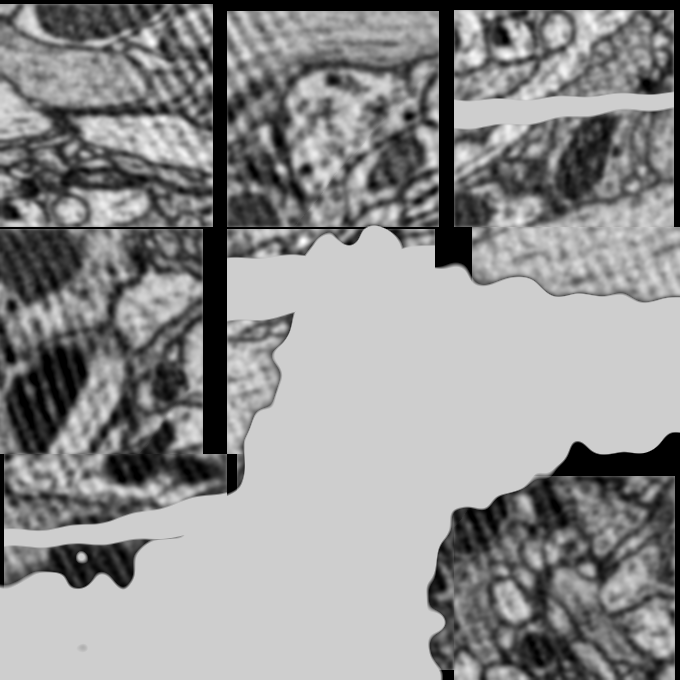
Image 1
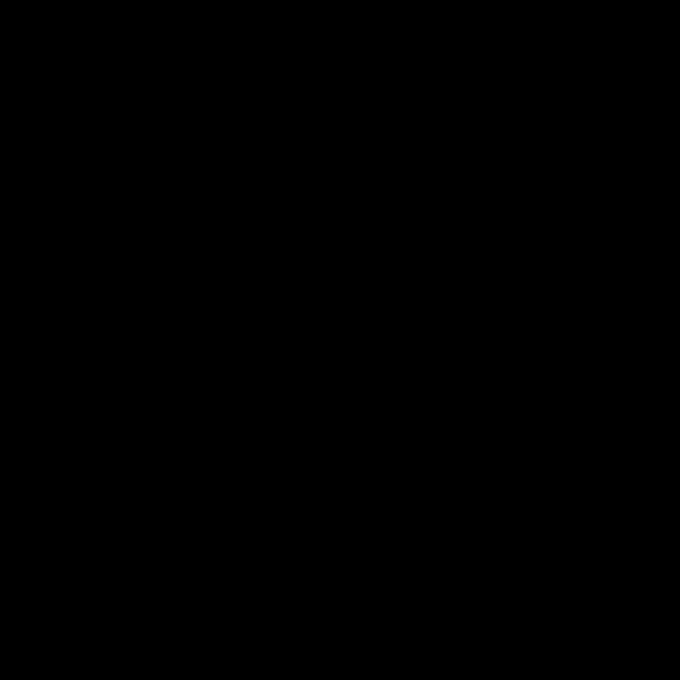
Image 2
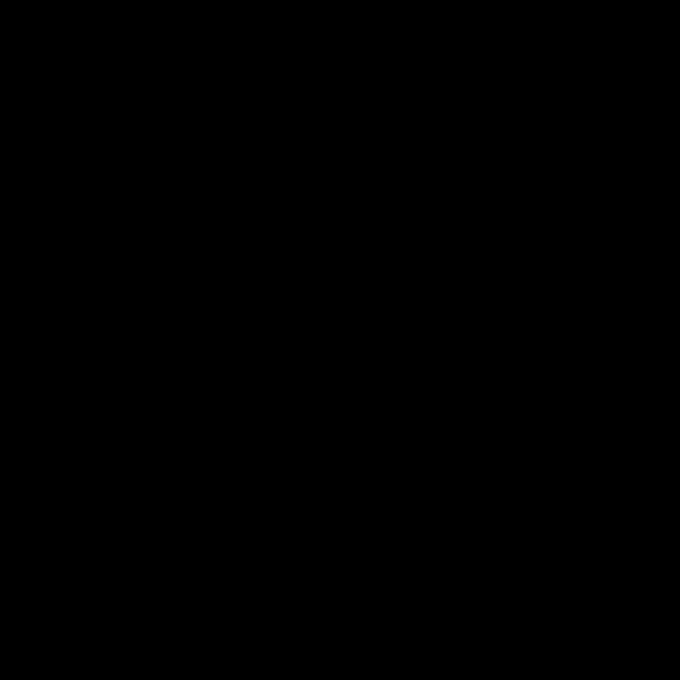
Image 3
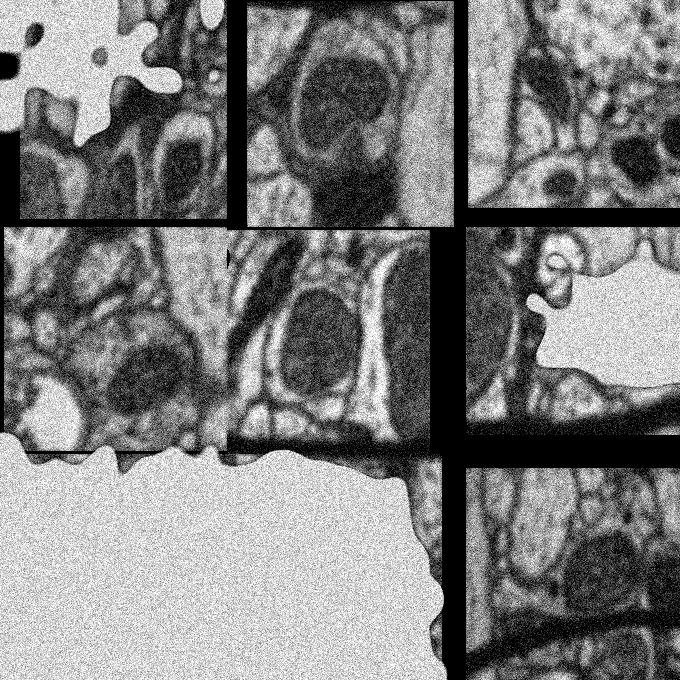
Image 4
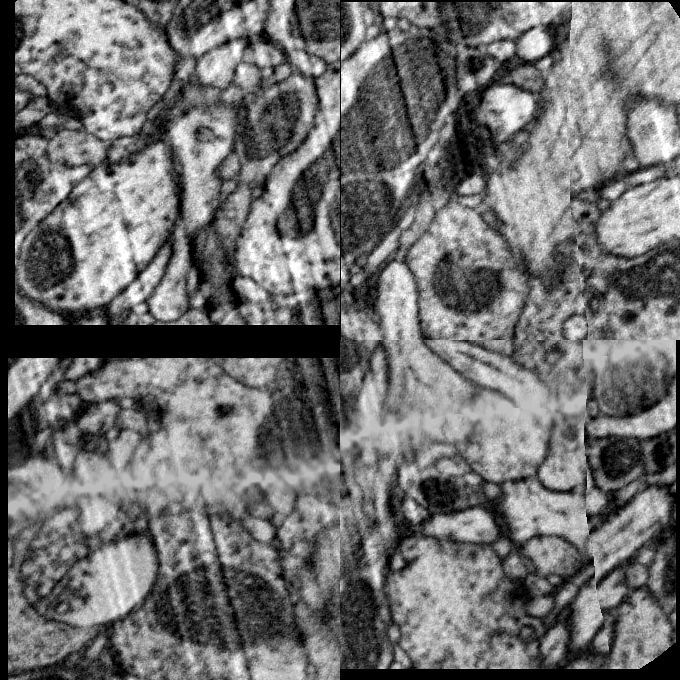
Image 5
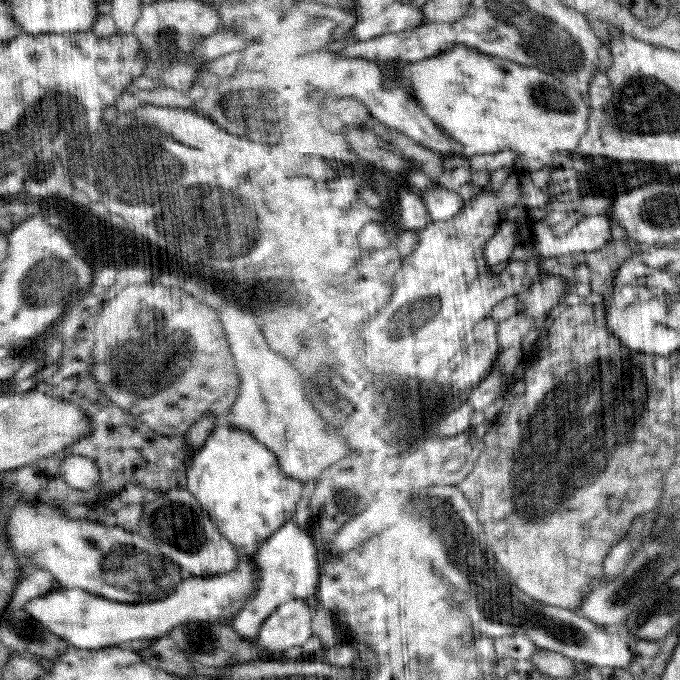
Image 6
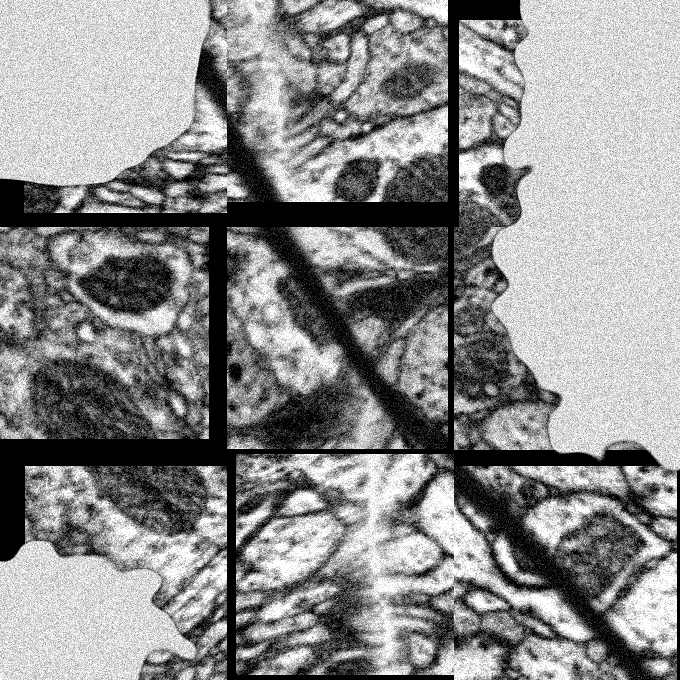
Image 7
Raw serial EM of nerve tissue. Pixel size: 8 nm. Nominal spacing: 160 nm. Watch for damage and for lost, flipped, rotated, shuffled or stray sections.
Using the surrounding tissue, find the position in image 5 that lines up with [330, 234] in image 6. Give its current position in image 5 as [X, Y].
[265, 266]

